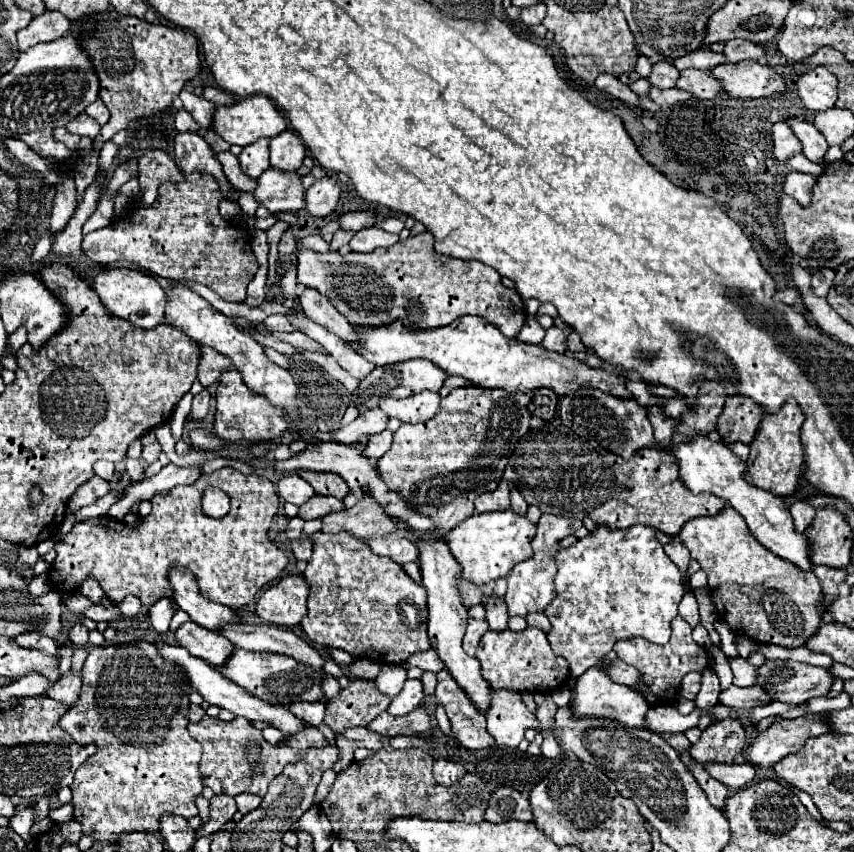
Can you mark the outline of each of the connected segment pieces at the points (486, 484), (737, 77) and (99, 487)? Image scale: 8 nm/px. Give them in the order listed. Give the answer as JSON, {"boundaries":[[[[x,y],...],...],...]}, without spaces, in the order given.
{"boundaries":[[[[457,387],[453,389],[445,399],[441,399],[441,409],[431,421],[425,423],[403,423],[395,435],[391,449],[377,461],[377,469],[381,473],[381,479],[385,481],[389,491],[395,491],[413,511],[429,517],[435,525],[433,533],[437,537],[445,537],[457,523],[473,515],[473,501],[493,491],[501,477],[503,469],[507,465],[507,459],[511,451],[515,449],[515,443],[527,433],[531,413],[527,405],[531,403],[531,395],[527,393],[505,393],[505,391],[493,391],[493,389],[481,389],[481,387]]],[[[739,61],[709,71],[717,75],[725,93],[735,99],[759,99],[785,91],[783,77],[759,61]]],[[[93,477],[91,481],[87,481],[85,485],[81,485],[73,493],[73,497],[69,499],[69,509],[77,511],[77,509],[81,509],[85,505],[95,503],[97,499],[101,499],[107,493],[109,493],[109,483],[105,479],[101,479],[101,477]]]]}

